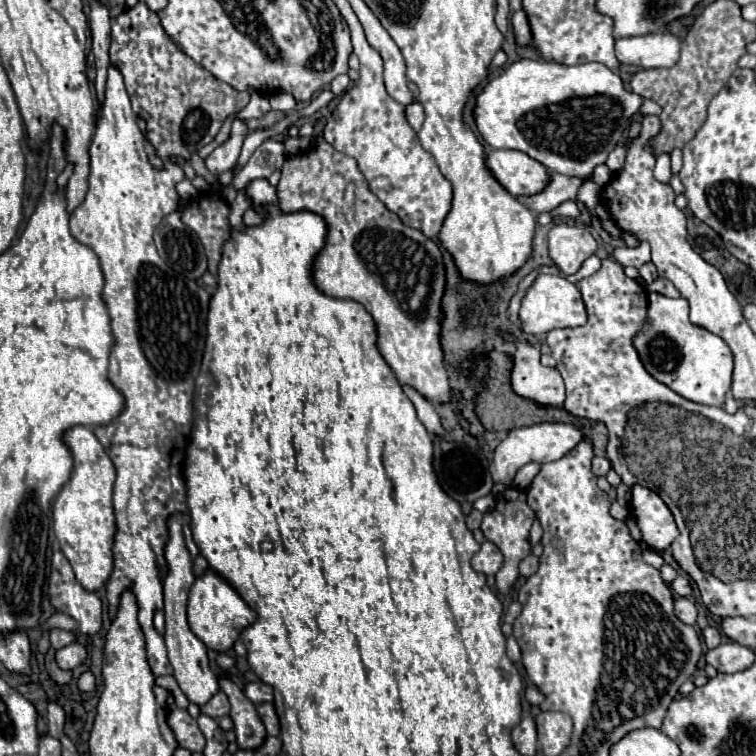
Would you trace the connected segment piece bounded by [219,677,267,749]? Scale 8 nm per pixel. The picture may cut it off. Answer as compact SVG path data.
M219 679L221 691L229 697L231 719L235 723L235 735L239 749L259 749L267 737L267 731L255 711L255 705L245 697L245 693L229 679Z

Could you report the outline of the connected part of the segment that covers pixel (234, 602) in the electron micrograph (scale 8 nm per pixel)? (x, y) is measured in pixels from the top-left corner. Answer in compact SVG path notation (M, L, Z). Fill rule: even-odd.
M209 569L203 577L195 579L189 591L187 621L191 631L205 643L207 649L223 653L231 649L233 643L239 639L241 631L255 621L255 611L239 597L239 593L227 581L223 581L215 571Z

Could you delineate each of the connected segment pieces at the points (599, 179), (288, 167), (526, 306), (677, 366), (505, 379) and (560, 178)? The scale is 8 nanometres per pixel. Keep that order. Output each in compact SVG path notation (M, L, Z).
M599 165L599 167L595 167L595 169L593 169L593 175L589 177L589 181L597 183L597 185L601 185L601 187L607 185L611 179L613 179L613 173L609 173L607 165Z
M323 137L311 151L287 157L277 185L283 211L313 211L327 221L327 243L315 259L315 285L331 295L365 305L379 331L379 351L403 385L417 389L433 405L451 401L451 385L441 349L441 299L445 263L441 247L419 229L405 225L371 193L357 161L335 151Z
M537 275L533 285L527 289L525 297L521 299L521 309L519 309L519 321L521 329L531 335L545 335L551 329L557 327L577 327L587 323L587 313L585 313L585 303L581 299L581 293L577 285L567 281L561 275Z
M649 293L647 321L633 337L633 347L637 349L643 367L681 397L703 405L723 405L725 395L731 389L731 349L721 337L689 321L687 299L669 299L659 293Z
M499 351L491 353L491 379L487 383L487 391L483 391L483 395L479 395L479 399L477 399L477 403L479 403L479 419L481 419L485 429L489 429L489 431L505 431L507 433L507 431L511 431L515 427L529 427L529 425L545 423L545 421L553 421L553 423L557 423L559 419L561 421L571 421L571 423L577 421L565 409L543 407L543 405L539 405L539 403L531 401L531 399L519 397L515 391L513 391L513 403L511 403L511 369L513 369L513 357L511 355L499 353Z
M553 173L551 183L547 185L545 191L541 191L533 197L521 197L521 201L533 213L545 213L545 211L555 209L559 203L563 203L567 199L575 199L575 195L583 183L585 183L585 179Z

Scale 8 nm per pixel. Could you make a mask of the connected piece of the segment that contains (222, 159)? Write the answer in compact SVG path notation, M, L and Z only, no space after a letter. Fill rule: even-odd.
M235 119L229 141L221 143L221 145L205 159L205 167L207 167L211 173L217 173L217 175L229 171L231 167L235 167L235 163L237 163L237 159L239 159L239 153L241 153L241 145L243 145L245 135L247 135L245 123L243 123L241 119Z

